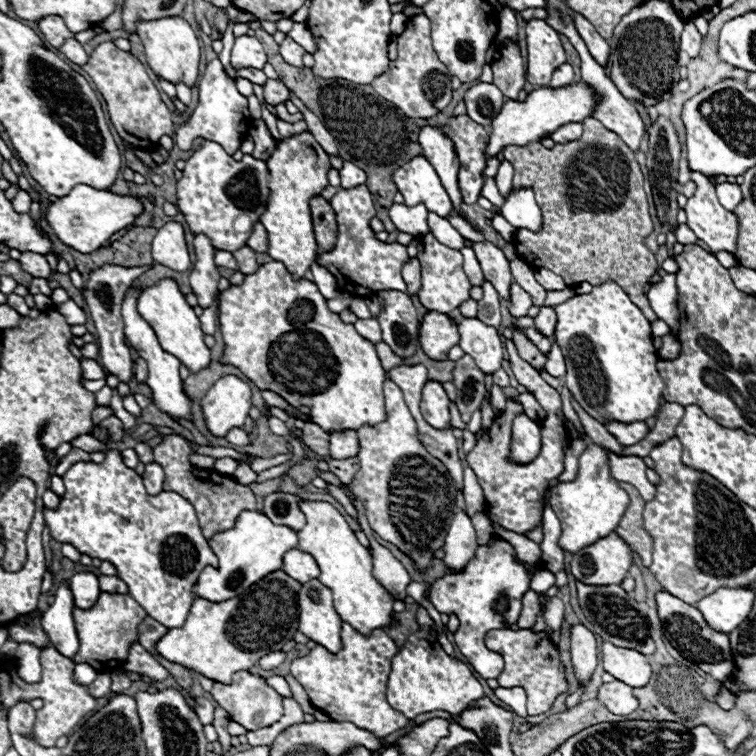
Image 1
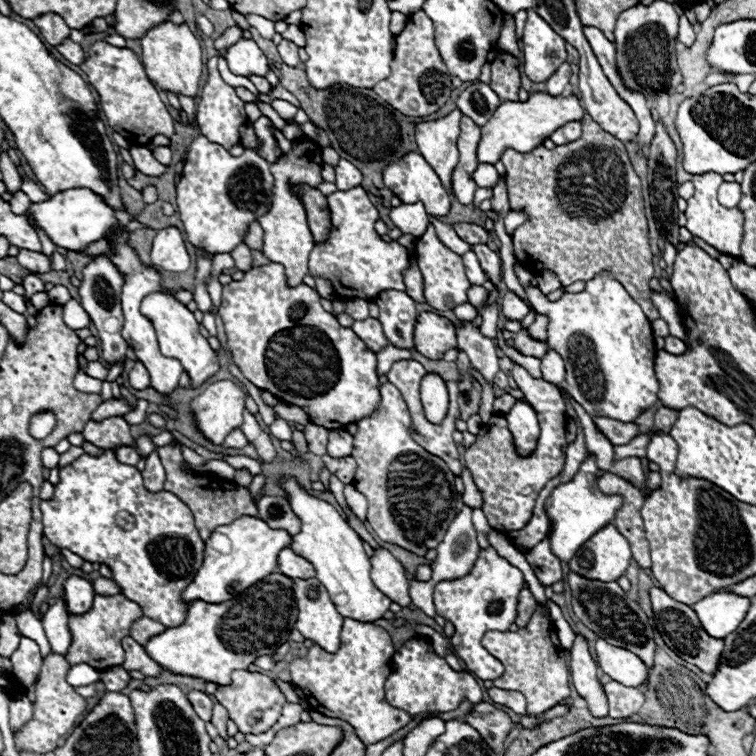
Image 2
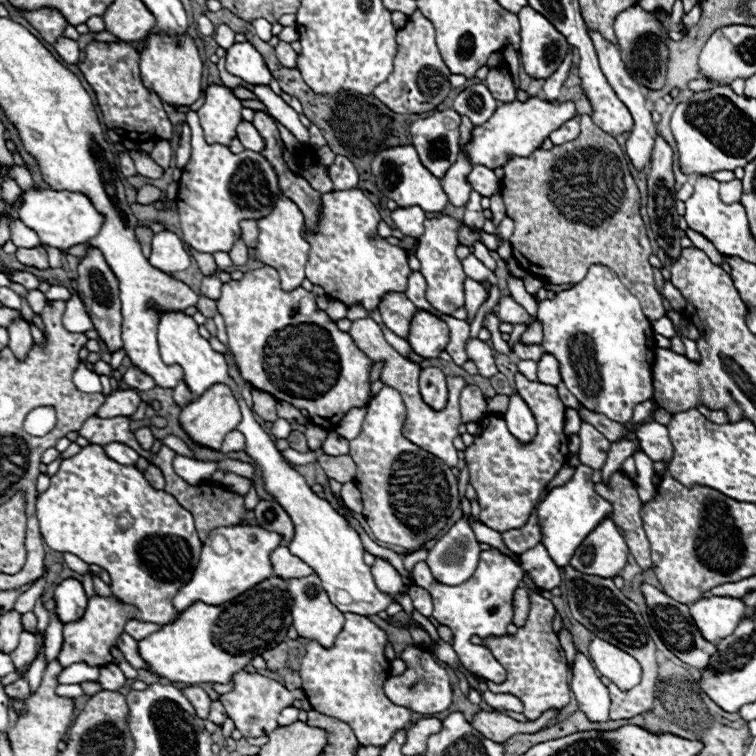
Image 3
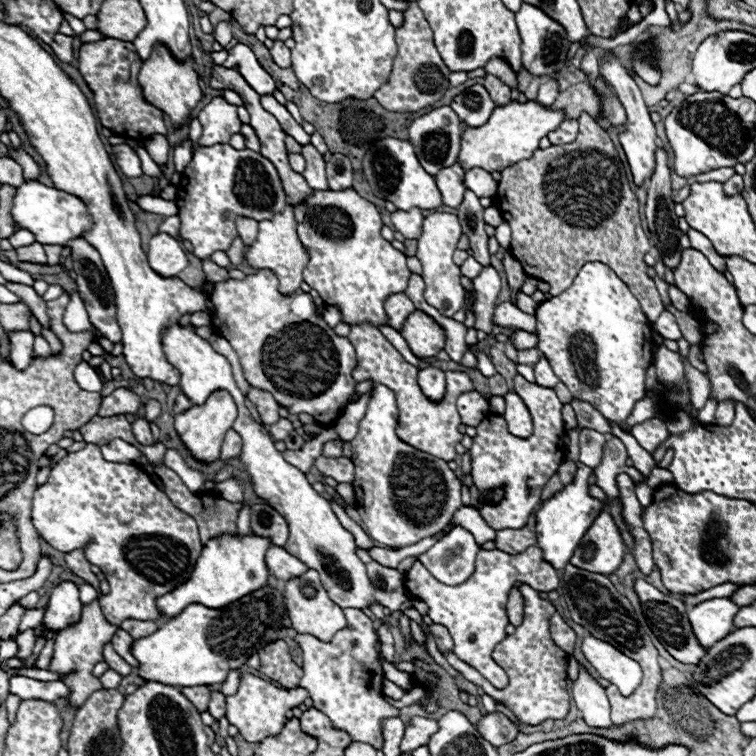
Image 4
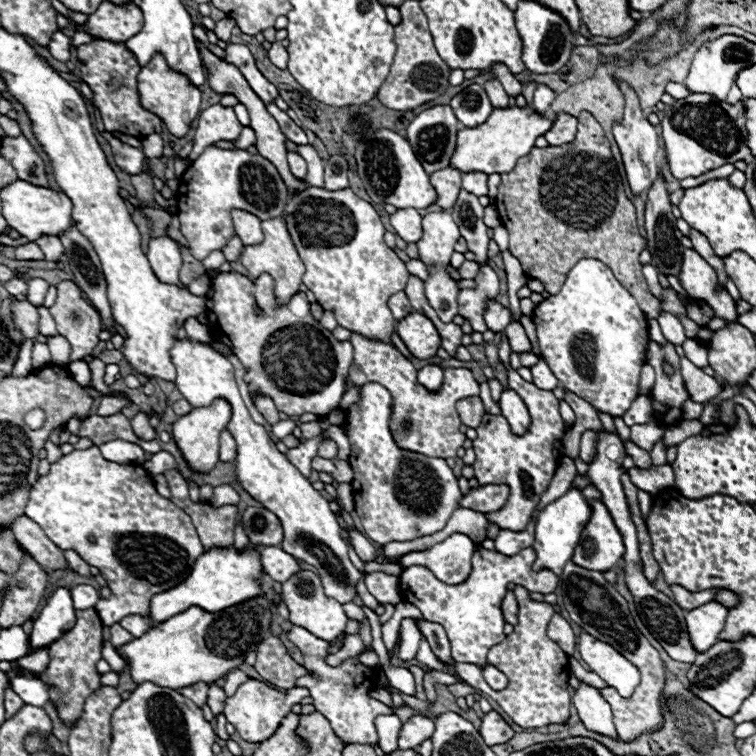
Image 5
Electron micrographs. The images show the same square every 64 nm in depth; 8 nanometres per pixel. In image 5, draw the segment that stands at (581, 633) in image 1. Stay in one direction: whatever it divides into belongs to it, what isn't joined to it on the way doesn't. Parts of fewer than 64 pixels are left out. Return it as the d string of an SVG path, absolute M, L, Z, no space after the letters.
M580 682L580 686L576 688L572 696L572 704L576 706L580 720L588 730L600 732L604 736L616 736L616 728L612 722L612 710L608 702L602 698L598 688Z

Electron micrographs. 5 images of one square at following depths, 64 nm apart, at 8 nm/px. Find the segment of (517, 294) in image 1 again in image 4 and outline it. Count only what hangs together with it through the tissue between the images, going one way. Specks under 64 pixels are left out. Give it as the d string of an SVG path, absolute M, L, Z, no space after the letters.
M508 300L494 308L494 324L496 326L536 326L536 318L532 314L522 312L516 304Z

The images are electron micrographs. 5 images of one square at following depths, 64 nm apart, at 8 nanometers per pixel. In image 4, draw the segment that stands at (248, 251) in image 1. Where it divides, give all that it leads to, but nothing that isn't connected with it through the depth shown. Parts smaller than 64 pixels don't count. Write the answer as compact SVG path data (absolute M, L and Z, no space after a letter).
M236 238L236 240L232 242L232 246L226 250L226 254L228 254L228 258L230 258L232 264L242 264L242 262L244 262L244 256L246 256L246 246L244 246L244 242L242 242L240 238Z

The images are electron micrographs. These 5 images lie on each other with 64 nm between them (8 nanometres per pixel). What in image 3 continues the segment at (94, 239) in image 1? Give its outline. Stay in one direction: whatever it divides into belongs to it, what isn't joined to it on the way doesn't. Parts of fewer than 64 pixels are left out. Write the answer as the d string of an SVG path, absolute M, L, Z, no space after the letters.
M40 188L40 190L28 190L22 192L24 204L18 210L18 218L32 230L36 230L38 238L42 244L66 250L76 244L86 244L90 238L94 238L102 224L104 216L94 208L90 198L82 192L54 192L50 188Z

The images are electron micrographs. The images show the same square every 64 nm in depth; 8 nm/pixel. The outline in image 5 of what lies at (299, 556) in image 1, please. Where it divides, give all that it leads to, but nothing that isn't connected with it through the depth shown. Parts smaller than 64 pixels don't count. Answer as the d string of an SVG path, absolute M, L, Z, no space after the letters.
M280 546L262 548L262 566L264 566L264 572L276 582L286 582L290 576L300 572L296 558L284 552Z

